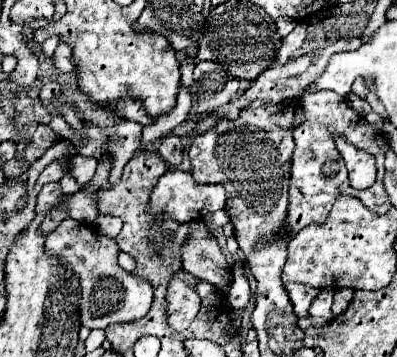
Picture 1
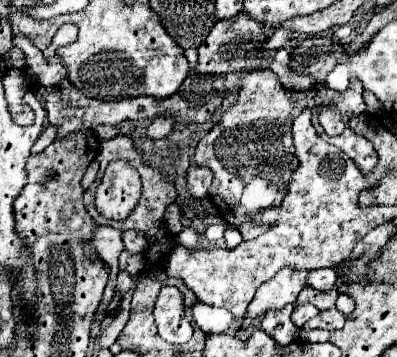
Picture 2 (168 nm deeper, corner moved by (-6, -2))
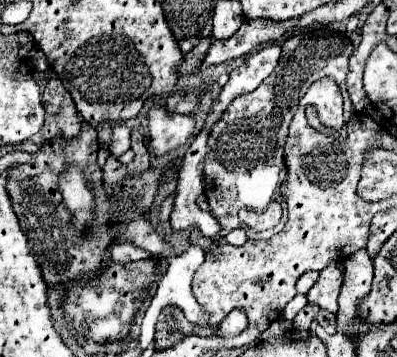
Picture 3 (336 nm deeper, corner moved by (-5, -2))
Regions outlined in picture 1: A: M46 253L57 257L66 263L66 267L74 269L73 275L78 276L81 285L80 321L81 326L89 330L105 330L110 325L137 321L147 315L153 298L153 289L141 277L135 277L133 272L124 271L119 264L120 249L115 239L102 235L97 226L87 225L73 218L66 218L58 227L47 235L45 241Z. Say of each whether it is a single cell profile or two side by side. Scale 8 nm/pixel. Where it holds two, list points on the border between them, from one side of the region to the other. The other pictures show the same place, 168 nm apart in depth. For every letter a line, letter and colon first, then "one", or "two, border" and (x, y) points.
A: one

